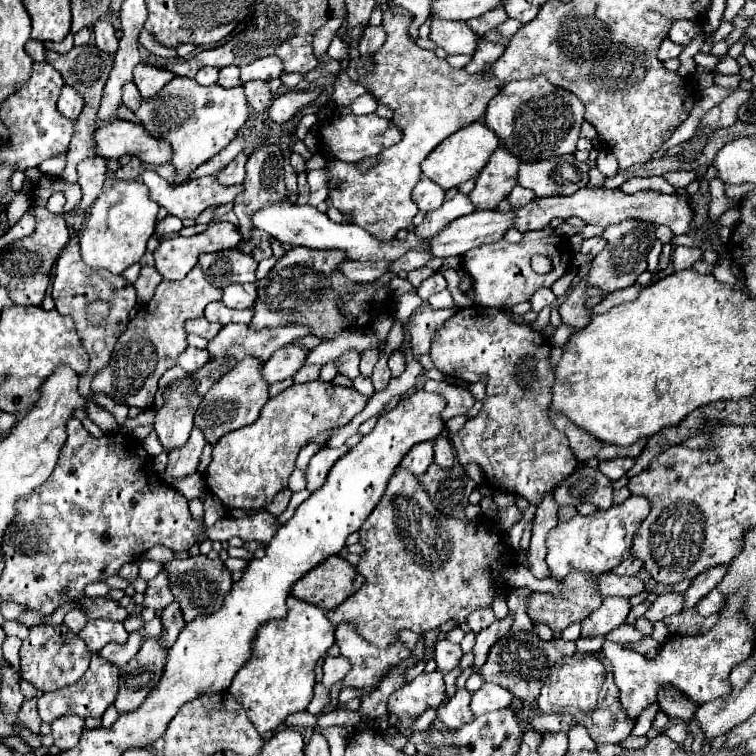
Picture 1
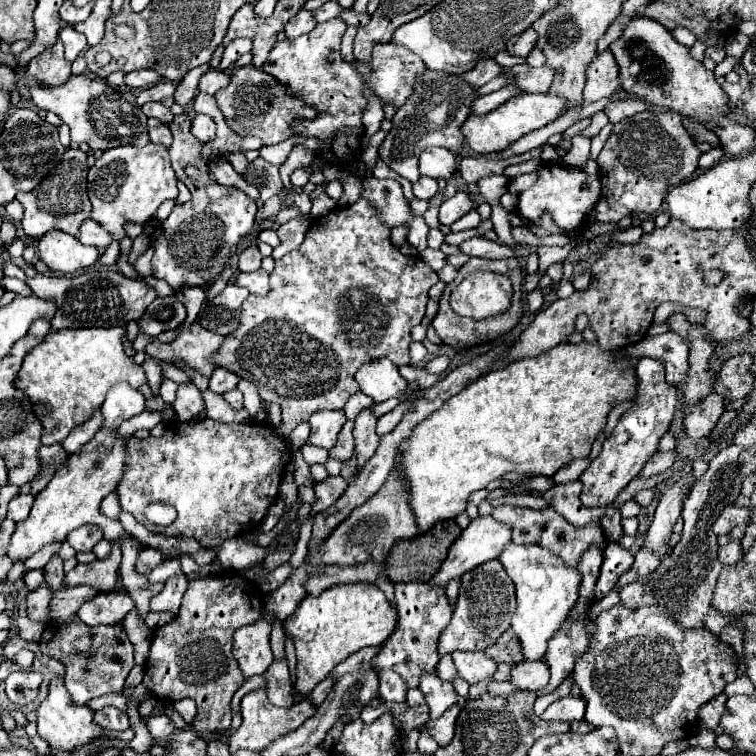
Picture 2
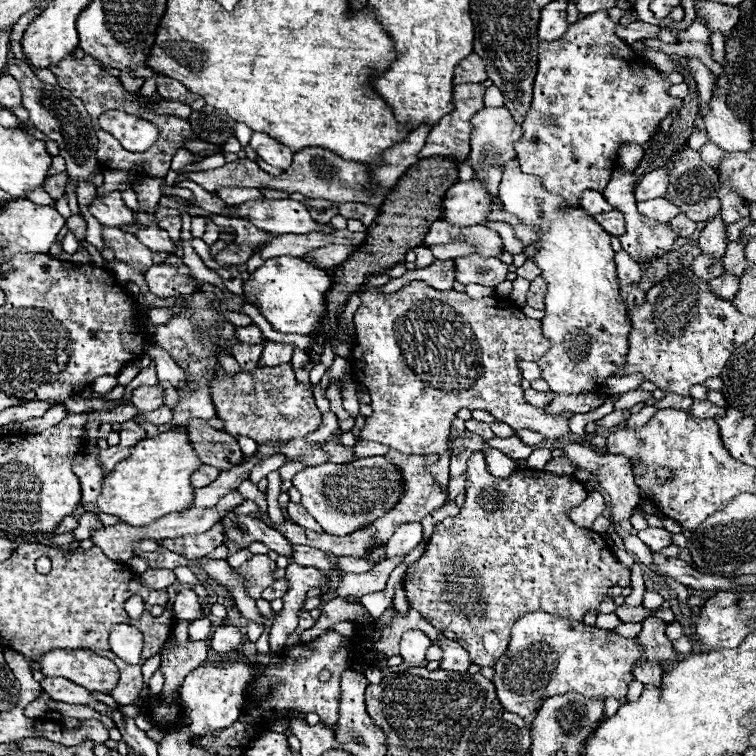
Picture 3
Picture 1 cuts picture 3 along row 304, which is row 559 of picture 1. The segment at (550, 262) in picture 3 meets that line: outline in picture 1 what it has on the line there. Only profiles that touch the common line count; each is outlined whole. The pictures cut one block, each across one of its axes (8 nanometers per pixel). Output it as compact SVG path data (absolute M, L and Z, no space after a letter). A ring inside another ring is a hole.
M630 496L622 504L614 504L608 510L598 510L592 516L576 514L568 522L560 522L546 536L546 564L556 580L562 580L574 570L590 570L594 574L610 572L618 562L630 556L632 536L640 522L650 514L650 502L644 496Z

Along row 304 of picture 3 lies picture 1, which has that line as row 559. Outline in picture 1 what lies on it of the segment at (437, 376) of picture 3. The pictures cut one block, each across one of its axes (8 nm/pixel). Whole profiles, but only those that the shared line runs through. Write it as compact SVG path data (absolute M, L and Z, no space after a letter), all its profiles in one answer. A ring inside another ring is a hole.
M398 468L390 478L382 500L360 526L360 544L364 546L364 552L360 554L356 570L364 576L366 584L362 584L362 588L346 602L342 602L342 606L328 612L330 622L334 626L350 622L366 642L386 648L398 640L400 630L422 634L442 626L448 620L454 620L460 626L466 622L470 612L490 608L496 598L508 598L516 588L502 582L502 570L516 564L516 552L508 546L506 536L496 528L496 522L482 522L482 518L486 516L470 522L446 518L430 502L426 490L418 484L418 478Z

